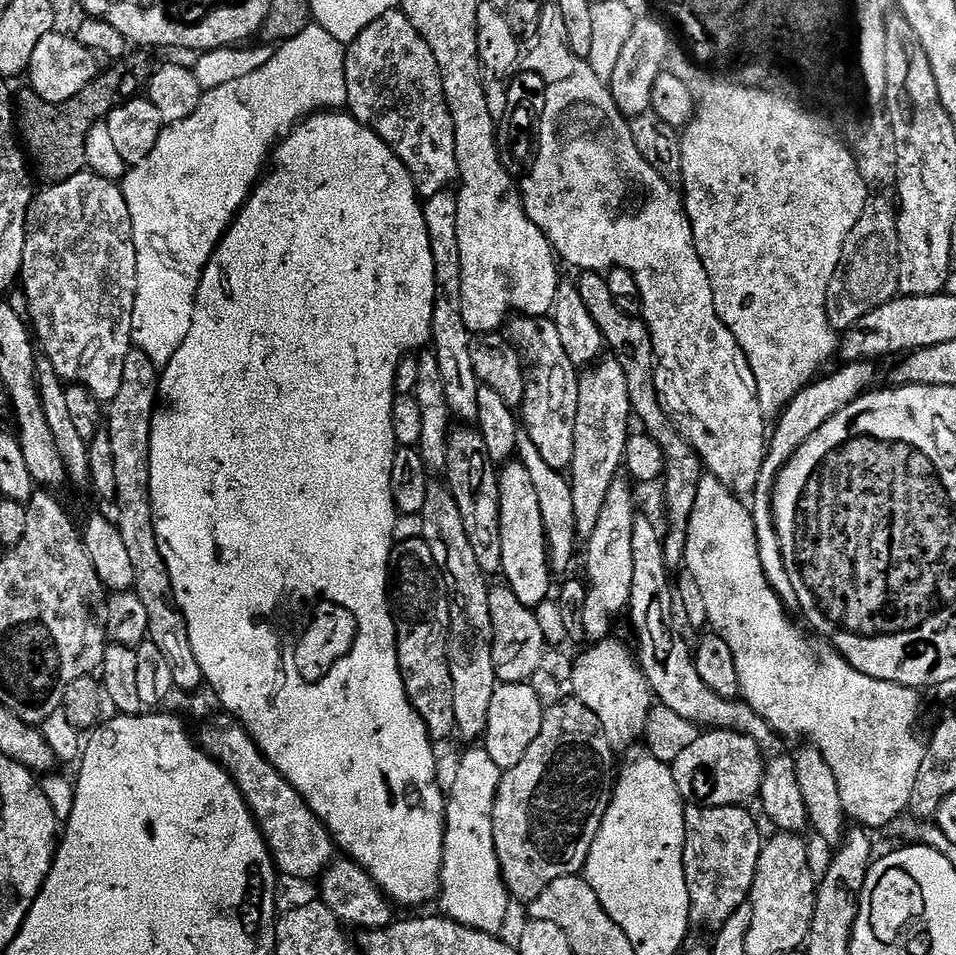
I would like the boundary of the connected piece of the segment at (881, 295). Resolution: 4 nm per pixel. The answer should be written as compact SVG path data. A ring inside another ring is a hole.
M878 194L871 197L863 214L847 236L842 258L827 288L826 314L837 333L843 334L860 316L895 299L900 287L900 248L898 246L898 214L895 205Z

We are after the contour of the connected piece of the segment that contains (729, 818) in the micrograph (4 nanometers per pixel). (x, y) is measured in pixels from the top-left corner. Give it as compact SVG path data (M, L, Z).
M688 804L684 809L686 818L686 842L684 843L684 873L692 907L691 923L704 928L718 930L738 910L738 906L749 903L754 874L758 870L760 851L764 849L765 837L760 837L760 828L754 817L744 806L714 806L703 808Z

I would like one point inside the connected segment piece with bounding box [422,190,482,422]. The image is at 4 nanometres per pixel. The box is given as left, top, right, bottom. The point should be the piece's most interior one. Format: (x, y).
(451, 340)

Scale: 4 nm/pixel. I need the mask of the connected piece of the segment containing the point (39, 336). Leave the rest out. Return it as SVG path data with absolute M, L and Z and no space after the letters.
M85 170L74 174L74 178L53 183L45 192L35 193L32 205L28 208L28 233L26 234L26 246L22 254L22 266L20 267L20 280L24 294L28 298L28 312L34 336L42 345L43 355L54 366L60 379L68 384L81 384L88 388L102 402L110 402L118 394L122 386L122 366L126 366L126 358L133 351L132 319L134 318L134 302L136 301L136 287L138 286L138 258L134 246L134 230L130 222L130 206L126 206L123 187L117 181L108 180L104 176L97 176L91 170Z

